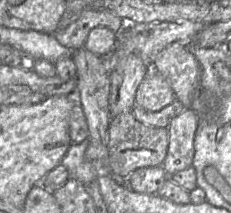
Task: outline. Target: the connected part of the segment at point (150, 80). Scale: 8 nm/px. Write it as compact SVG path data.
M154 67L148 70L135 97L136 105L151 112L162 110L176 99L176 94L168 80Z

